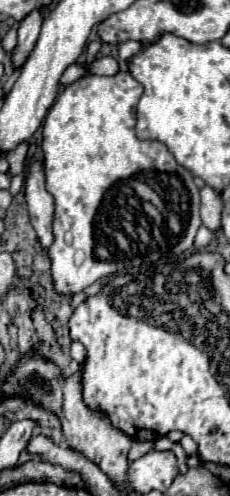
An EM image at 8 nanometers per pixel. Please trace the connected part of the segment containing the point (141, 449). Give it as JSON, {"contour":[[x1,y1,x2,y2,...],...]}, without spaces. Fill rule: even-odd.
{"contour":[[134,439,134,441,132,441,132,449,130,449,130,453,128,453,128,459,130,459,130,461,136,461,138,457,146,455,150,449,152,449,152,443,150,443,150,441,138,441,138,439]]}

